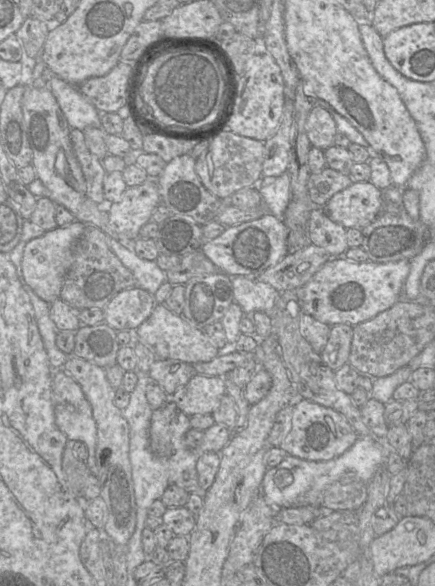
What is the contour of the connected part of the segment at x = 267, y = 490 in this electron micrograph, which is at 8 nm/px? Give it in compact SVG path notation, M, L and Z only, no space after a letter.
M370 435L358 437L348 450L329 461L311 461L287 454L281 463L267 469L261 484L261 495L268 505L275 508L320 506L322 492L333 483L368 483L385 465L388 449L392 448Z

